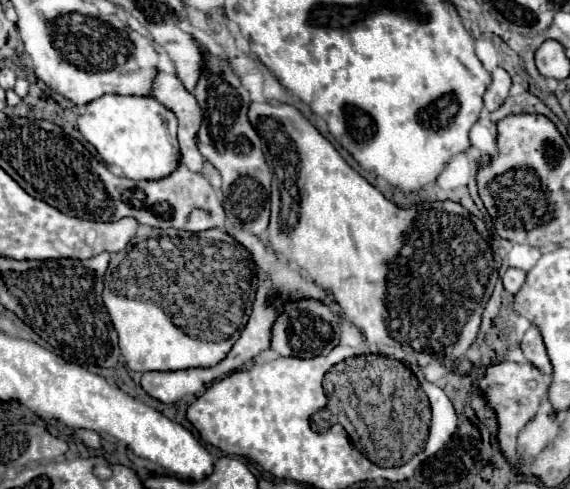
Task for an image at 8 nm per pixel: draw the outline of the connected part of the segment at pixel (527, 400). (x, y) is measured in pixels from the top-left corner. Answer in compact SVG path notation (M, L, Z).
M499 362L499 364L487 364L483 376L477 382L477 388L483 392L485 402L489 404L491 410L495 410L499 432L497 432L497 442L505 458L515 464L515 446L517 446L517 434L519 430L535 416L539 402L543 394L547 392L547 384L543 380L543 374L529 362Z

